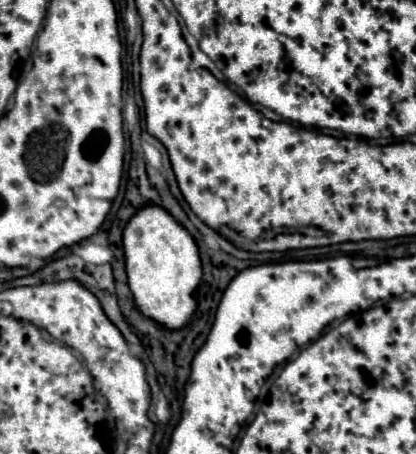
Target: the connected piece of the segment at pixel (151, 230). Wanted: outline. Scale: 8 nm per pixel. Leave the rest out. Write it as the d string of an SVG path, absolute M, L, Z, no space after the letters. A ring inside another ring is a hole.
M162 206L140 208L124 228L124 258L128 286L144 316L166 328L182 328L196 310L194 292L202 280L202 264L194 238Z

